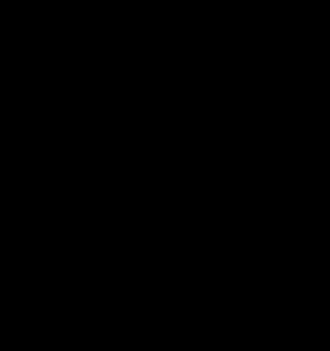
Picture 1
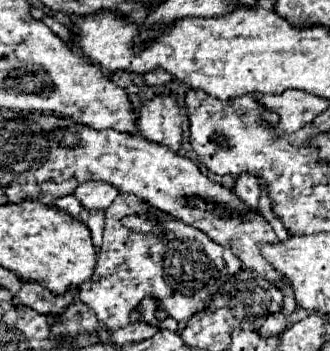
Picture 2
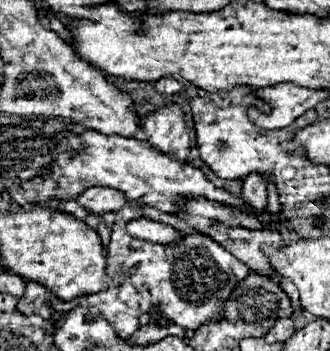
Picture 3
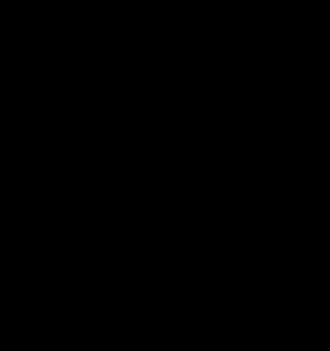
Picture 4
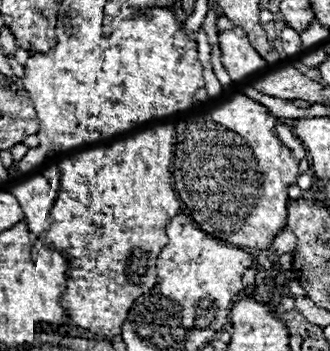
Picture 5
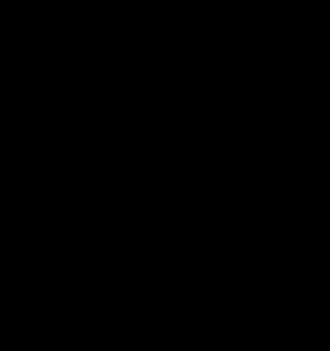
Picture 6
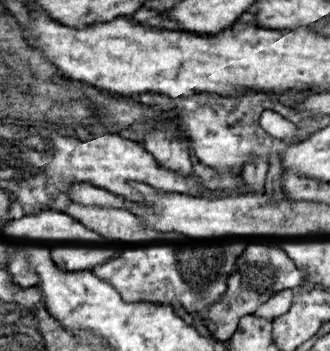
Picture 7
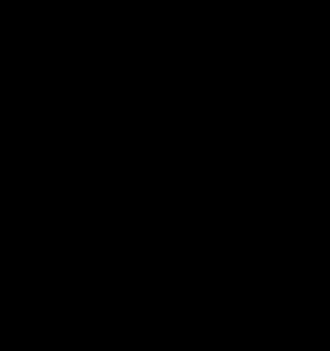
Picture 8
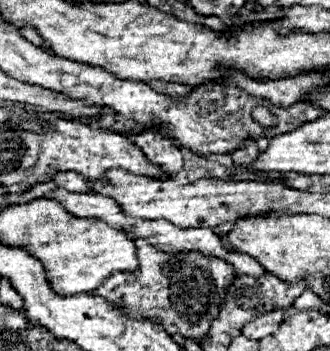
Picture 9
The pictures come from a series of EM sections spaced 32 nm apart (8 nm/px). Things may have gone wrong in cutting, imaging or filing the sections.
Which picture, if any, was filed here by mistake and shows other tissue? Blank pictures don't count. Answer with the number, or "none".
5

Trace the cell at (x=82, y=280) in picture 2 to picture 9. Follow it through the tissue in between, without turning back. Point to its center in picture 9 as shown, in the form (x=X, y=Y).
(x=80, y=253)

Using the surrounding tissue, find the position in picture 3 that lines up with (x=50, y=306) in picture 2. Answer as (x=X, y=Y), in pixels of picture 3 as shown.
(x=58, y=312)

